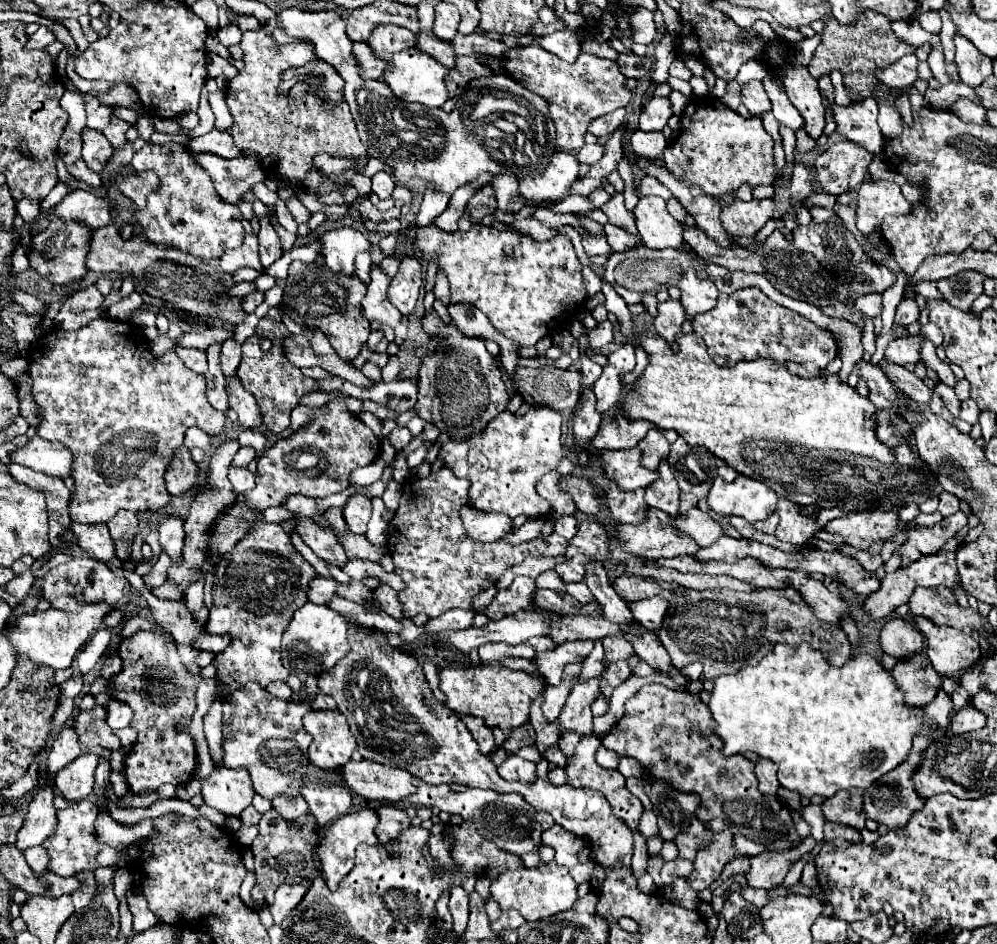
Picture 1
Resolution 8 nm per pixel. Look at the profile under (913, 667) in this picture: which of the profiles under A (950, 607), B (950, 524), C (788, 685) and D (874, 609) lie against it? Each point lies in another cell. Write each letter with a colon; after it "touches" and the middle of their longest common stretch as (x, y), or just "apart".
A: apart
B: apart
C: touches (902, 692)
D: apart

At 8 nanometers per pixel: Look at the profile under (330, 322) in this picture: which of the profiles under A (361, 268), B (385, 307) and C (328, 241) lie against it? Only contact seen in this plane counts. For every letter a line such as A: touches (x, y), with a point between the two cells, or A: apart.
A: touches (360, 279)
B: touches (361, 305)
C: touches (337, 271)

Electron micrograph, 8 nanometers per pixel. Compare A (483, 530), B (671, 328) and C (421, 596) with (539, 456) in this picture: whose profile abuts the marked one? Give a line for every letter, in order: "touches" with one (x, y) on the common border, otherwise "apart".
A: touches (494, 512)
B: apart
C: touches (466, 479)

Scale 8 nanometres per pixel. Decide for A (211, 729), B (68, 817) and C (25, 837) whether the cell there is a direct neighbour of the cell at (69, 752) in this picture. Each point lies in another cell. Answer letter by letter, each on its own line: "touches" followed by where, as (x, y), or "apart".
A: apart
B: apart
C: touches (46, 770)

